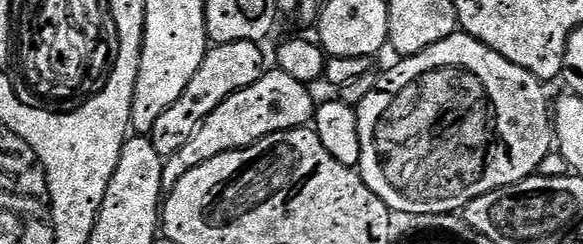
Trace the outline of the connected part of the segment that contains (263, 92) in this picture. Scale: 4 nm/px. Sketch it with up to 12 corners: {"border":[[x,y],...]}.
{"border":[[268,69],[217,104],[163,163],[170,192],[197,164],[306,127],[308,83]]}

